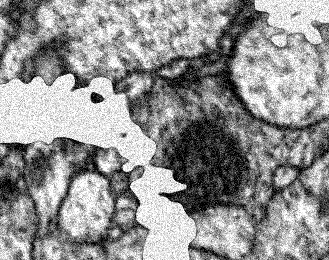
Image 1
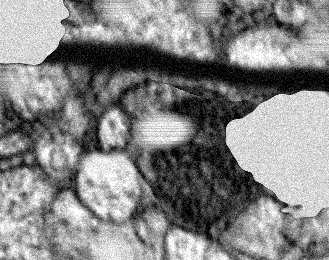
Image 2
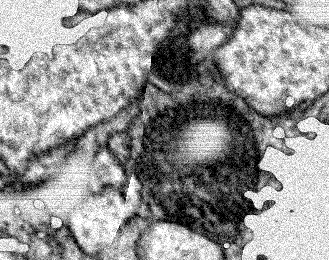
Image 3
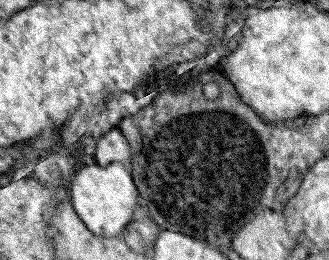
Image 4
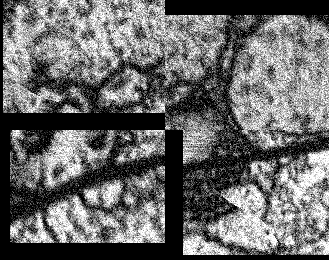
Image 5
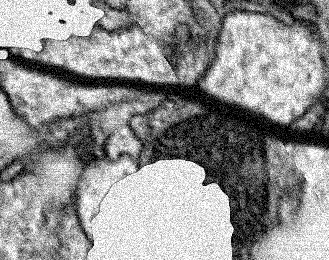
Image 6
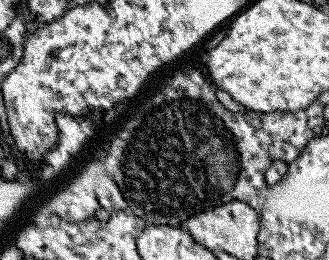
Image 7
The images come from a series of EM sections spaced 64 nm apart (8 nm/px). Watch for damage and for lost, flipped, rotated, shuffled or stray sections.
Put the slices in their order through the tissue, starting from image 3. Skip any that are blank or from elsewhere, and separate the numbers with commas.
3, 6, 4, 2, 7, 5, 1

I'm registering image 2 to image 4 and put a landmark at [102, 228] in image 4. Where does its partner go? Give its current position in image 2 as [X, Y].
[111, 216]

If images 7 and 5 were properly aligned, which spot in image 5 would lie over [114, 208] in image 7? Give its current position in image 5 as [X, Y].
[146, 192]

